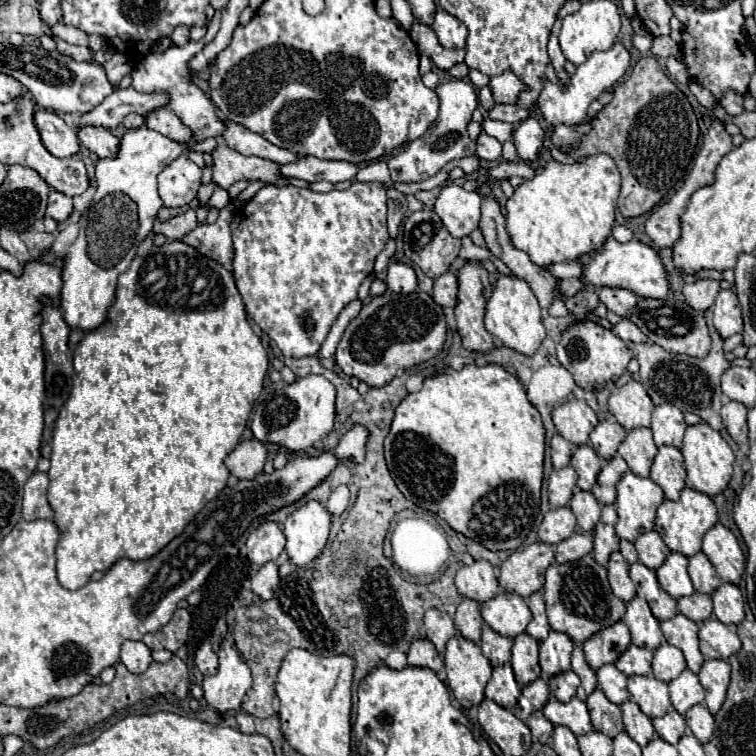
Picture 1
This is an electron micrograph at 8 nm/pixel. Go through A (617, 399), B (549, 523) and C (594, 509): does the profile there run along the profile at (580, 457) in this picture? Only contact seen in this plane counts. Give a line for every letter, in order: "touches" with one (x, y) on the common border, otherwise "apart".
A: apart
B: apart
C: touches (583, 489)

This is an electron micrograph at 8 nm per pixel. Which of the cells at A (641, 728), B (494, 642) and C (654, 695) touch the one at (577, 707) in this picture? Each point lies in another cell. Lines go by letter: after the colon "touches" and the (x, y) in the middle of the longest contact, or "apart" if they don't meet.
A: apart
B: apart
C: apart

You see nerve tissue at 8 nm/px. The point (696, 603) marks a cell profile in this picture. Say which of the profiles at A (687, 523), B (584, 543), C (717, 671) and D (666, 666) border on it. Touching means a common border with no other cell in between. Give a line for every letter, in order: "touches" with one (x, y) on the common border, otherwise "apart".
A: apart
B: apart
C: apart
D: apart

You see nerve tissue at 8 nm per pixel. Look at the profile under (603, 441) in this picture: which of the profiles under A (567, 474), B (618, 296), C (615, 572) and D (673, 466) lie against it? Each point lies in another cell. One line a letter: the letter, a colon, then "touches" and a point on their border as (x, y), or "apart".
A: apart
B: apart
C: apart
D: apart

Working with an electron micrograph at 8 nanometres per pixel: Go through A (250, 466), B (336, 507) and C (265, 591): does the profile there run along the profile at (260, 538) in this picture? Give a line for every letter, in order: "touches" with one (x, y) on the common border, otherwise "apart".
A: apart
B: apart
C: touches (265, 563)

